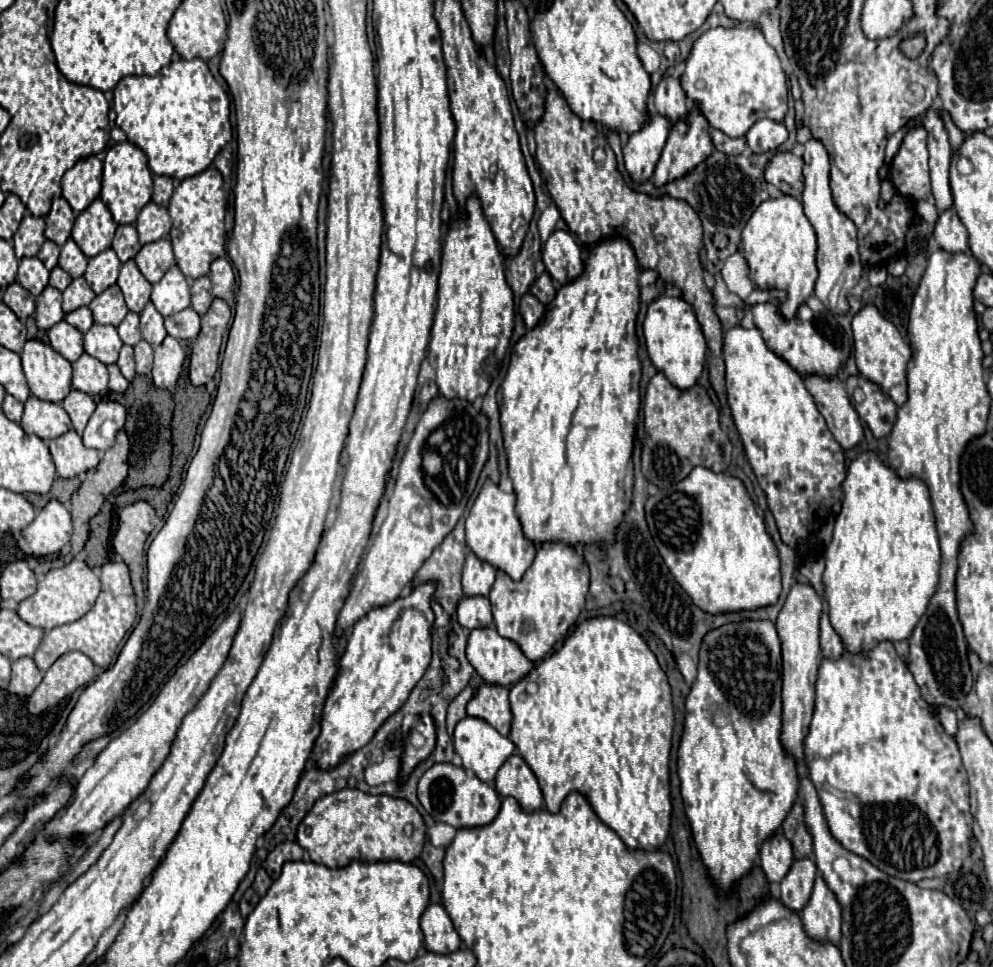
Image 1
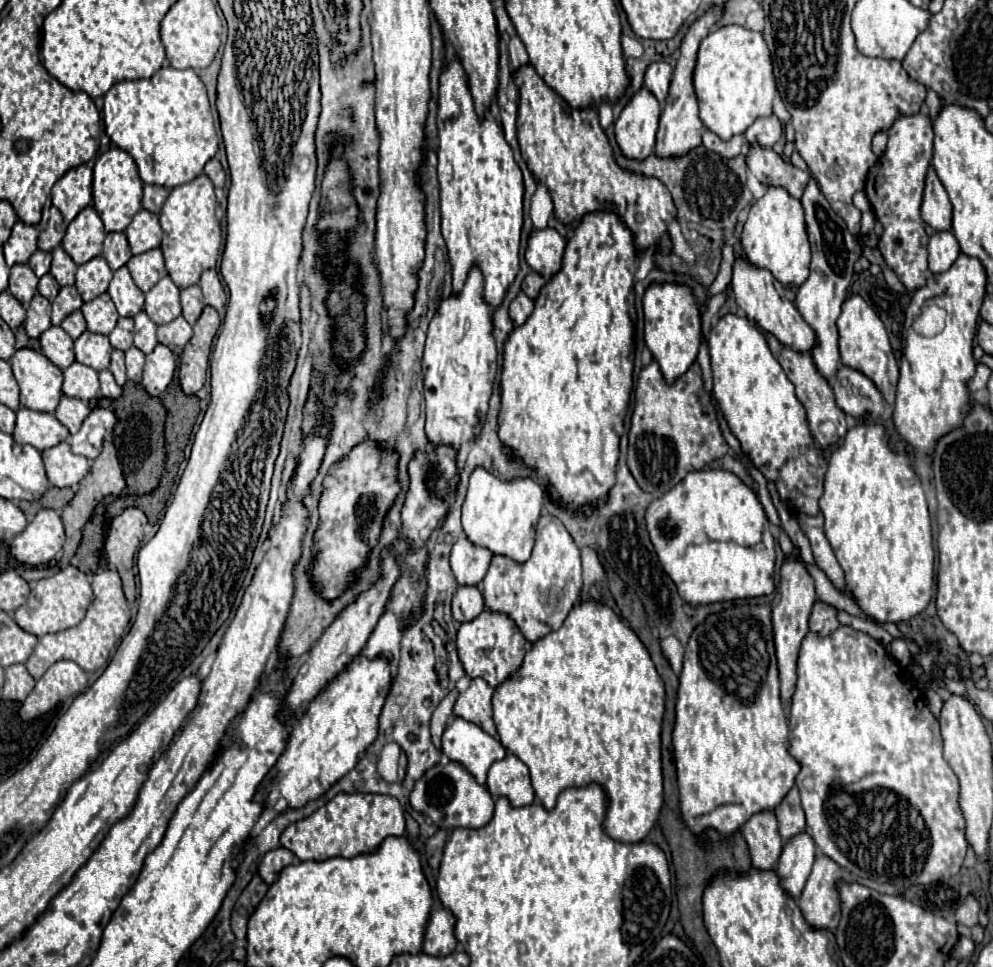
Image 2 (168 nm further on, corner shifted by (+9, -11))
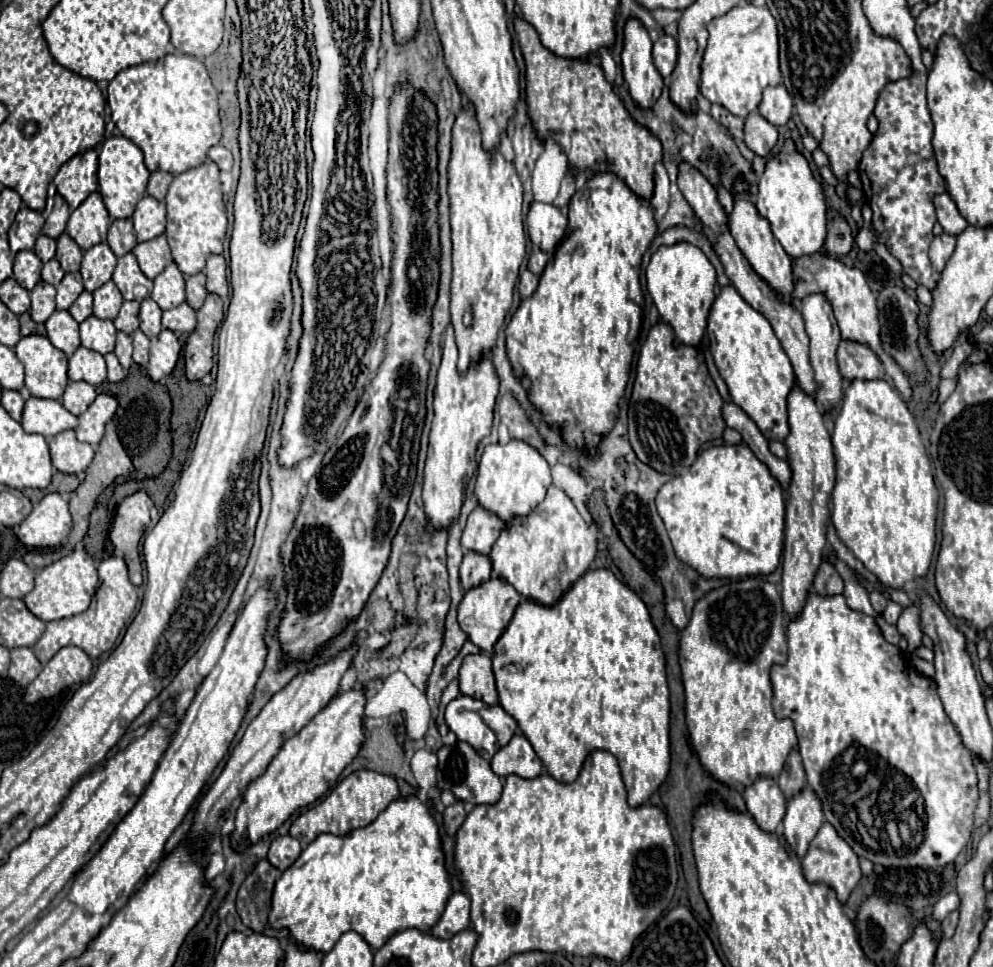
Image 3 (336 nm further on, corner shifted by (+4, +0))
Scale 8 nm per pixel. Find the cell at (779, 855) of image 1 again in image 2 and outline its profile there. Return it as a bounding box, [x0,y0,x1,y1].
[743,811,783,869]

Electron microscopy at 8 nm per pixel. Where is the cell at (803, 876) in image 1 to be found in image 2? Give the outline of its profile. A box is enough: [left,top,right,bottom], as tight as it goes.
[777,831,815,897]

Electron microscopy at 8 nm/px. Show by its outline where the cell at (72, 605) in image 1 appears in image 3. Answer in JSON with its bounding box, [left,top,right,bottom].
[24,548,98,622]

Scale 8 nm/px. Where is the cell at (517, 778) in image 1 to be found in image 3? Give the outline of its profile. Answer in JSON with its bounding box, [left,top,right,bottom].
[490,734,542,780]

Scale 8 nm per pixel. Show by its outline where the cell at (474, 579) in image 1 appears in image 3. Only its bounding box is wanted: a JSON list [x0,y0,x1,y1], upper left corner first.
[460,506,504,556]

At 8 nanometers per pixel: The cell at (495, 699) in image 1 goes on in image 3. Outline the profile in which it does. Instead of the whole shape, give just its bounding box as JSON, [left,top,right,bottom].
[460,654,498,706]

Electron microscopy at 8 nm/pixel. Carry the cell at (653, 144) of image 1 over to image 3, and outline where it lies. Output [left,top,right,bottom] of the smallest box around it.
[622,20,664,110]

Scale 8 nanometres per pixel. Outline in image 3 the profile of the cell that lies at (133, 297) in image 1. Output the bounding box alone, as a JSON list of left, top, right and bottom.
[112,254,152,302]

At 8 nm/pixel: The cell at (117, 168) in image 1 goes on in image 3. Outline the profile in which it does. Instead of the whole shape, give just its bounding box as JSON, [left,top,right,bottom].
[98,136,150,218]

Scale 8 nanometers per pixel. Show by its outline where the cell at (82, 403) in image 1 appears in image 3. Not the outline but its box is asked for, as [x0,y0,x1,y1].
[62,382,96,416]

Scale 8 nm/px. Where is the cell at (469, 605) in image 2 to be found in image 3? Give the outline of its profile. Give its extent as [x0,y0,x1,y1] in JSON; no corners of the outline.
[460,552,490,592]

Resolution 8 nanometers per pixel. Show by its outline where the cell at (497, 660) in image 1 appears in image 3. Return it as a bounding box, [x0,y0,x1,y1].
[458,578,522,654]

